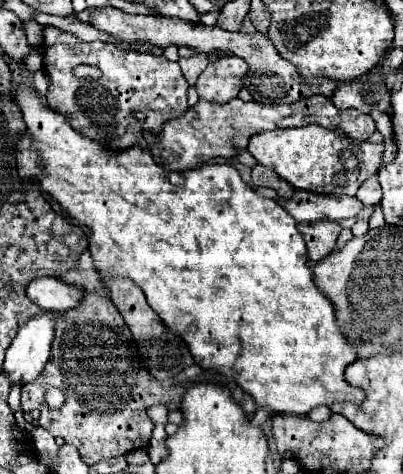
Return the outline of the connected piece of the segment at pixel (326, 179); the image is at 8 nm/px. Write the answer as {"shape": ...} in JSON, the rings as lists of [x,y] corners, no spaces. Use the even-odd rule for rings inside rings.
{"shape":[[[321,125],[263,131],[261,135],[253,135],[249,139],[247,149],[257,163],[271,167],[295,189],[323,195],[355,195],[361,183],[379,171],[383,155],[383,143],[373,145],[369,141],[351,141],[343,133],[325,129]]]}

